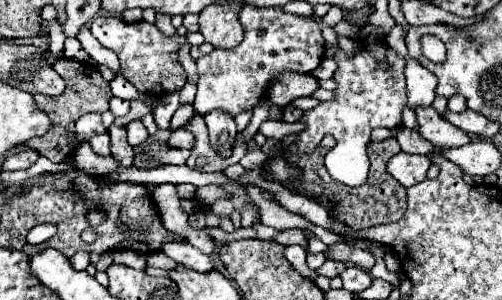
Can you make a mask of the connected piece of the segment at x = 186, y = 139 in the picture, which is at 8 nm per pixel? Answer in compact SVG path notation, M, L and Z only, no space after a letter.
M177 129L177 131L173 131L173 135L165 143L169 147L173 147L173 149L191 149L193 143L195 143L195 139L193 139L193 135L189 131Z

